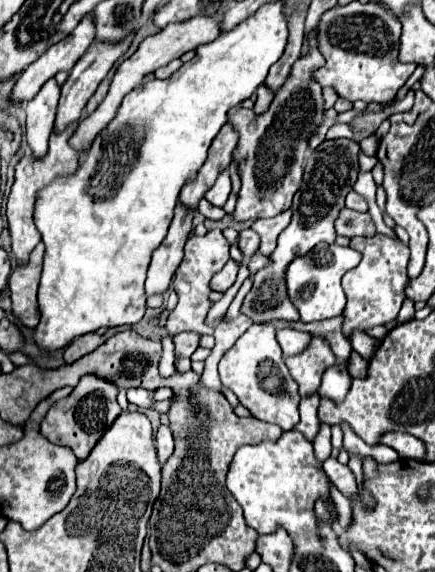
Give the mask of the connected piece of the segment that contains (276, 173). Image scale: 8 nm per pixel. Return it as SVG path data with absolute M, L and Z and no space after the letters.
M316 32L310 38L310 54L302 56L292 66L292 78L286 80L284 88L276 92L268 112L256 116L248 108L234 108L230 112L232 126L240 132L234 160L240 164L242 188L236 202L236 222L272 218L292 206L292 198L300 188L304 158L308 150L308 138L316 126L324 120L322 88L312 80L312 72L324 64L316 48Z

